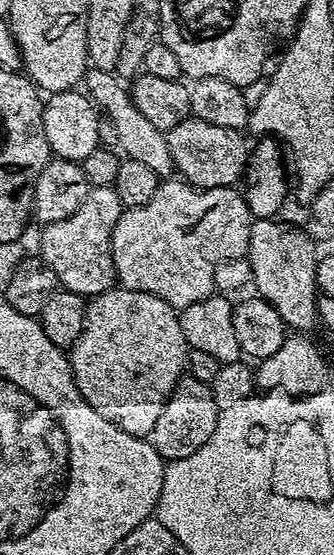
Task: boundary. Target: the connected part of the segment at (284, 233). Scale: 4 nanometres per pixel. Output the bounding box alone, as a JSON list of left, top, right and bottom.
[246,218,318,332]

